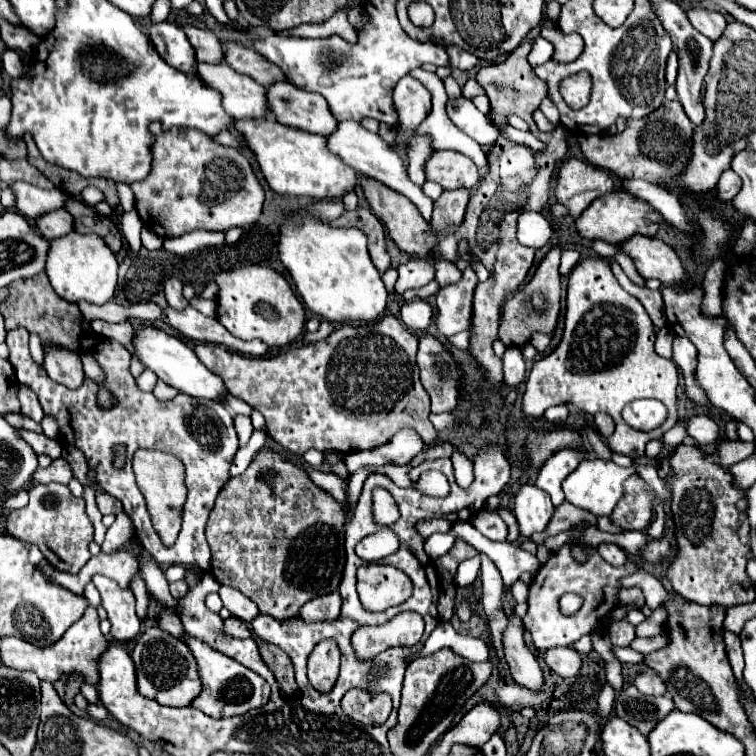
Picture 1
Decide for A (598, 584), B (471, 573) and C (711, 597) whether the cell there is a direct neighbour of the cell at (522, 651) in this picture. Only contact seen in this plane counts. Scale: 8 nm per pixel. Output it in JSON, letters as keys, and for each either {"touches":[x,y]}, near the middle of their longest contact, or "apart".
{"A":{"touches":[523,625]},"B":"apart","C":"apart"}

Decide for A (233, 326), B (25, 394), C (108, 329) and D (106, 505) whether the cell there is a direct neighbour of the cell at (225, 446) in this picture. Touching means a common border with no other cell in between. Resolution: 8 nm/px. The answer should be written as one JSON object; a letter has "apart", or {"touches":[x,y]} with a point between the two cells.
{"A":"apart","B":{"touches":[35,395]},"C":{"touches":[118,342]},"D":{"touches":[115,498]}}

